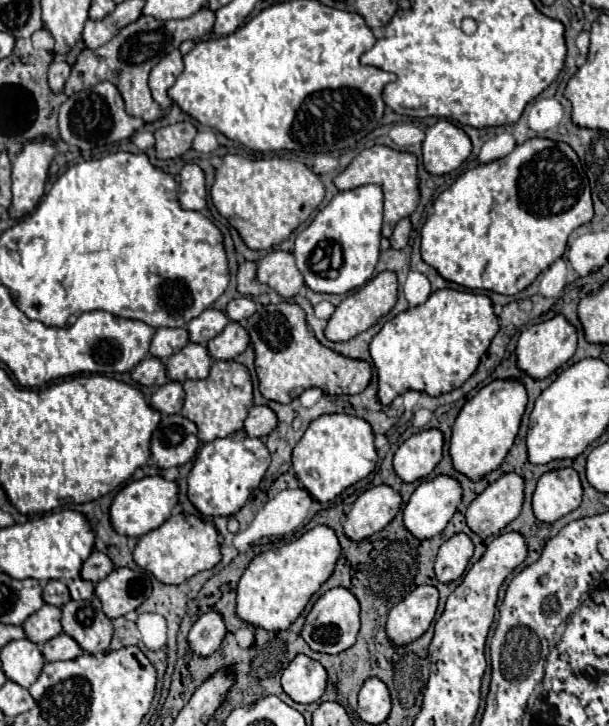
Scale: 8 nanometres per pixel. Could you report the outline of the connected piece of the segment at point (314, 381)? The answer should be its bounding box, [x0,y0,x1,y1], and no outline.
[244,301,372,403]

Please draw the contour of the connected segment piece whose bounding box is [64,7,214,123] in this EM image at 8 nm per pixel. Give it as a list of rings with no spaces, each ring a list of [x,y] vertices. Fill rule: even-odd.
[[[202,7],[192,17],[176,19],[176,21],[158,21],[154,17],[142,15],[138,21],[120,29],[118,35],[112,41],[108,41],[106,45],[102,45],[98,49],[84,49],[78,55],[76,65],[72,67],[70,79],[66,81],[66,87],[64,87],[64,93],[72,95],[72,93],[78,93],[78,91],[88,89],[92,85],[98,85],[100,81],[110,81],[122,93],[124,103],[126,103],[126,111],[130,115],[142,117],[146,123],[158,121],[162,117],[162,109],[152,99],[152,93],[148,89],[150,69],[162,57],[166,57],[170,51],[178,49],[182,41],[202,39],[206,33],[212,31],[212,25],[214,25],[214,11],[210,11],[208,7]]]

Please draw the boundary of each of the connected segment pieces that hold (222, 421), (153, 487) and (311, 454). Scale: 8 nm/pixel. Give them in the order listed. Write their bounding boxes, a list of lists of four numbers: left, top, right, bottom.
[[182,359,254,443],[110,475,178,537],[292,413,378,501]]

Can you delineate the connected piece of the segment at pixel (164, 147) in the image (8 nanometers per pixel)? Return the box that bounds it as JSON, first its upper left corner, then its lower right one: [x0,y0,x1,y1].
[154,121,196,159]

